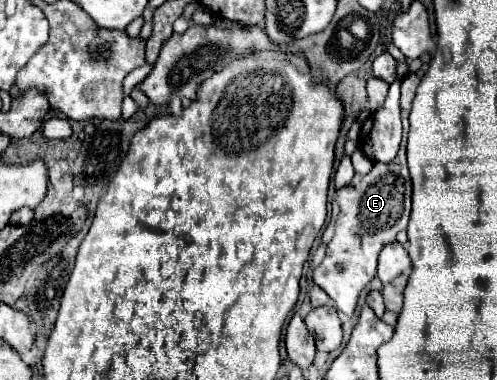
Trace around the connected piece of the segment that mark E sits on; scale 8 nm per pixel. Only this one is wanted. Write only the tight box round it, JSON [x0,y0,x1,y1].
[313,73,419,317]

